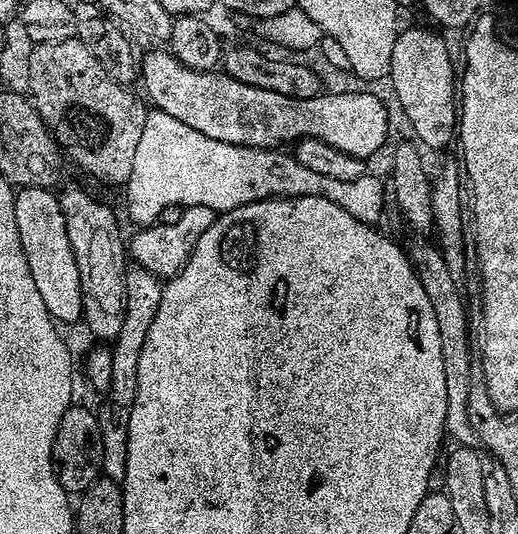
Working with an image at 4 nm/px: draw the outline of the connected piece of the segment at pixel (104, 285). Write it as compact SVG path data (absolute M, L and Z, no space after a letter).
M68 187L65 191L59 192L60 204L62 205L62 217L66 217L66 234L70 236L70 249L74 249L74 261L78 261L78 277L82 281L82 316L83 326L88 326L88 331L92 335L97 335L100 341L115 341L118 333L122 333L122 321L124 320L124 310L126 301L124 300L124 272L126 270L126 239L120 236L120 223L116 220L116 215L100 199L91 199L80 187Z

